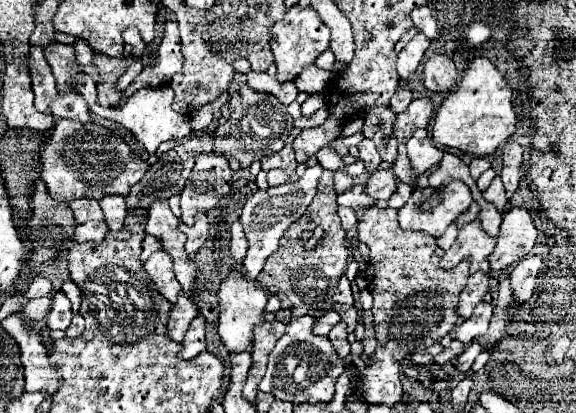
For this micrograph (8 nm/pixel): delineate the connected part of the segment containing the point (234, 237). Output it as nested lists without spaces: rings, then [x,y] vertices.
[[[237,220],[233,226],[231,226],[231,256],[241,262],[245,258],[245,252],[247,252],[247,238],[240,220]]]

